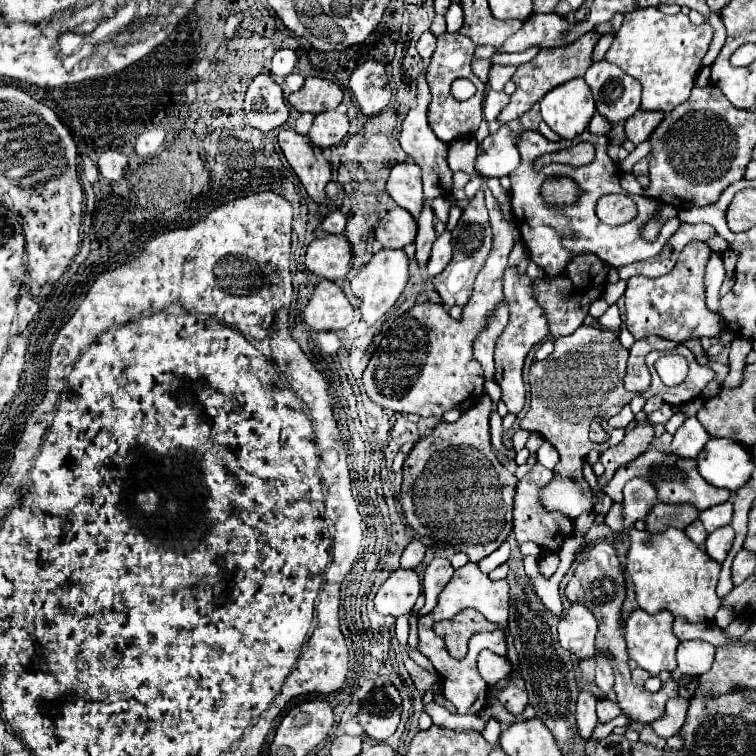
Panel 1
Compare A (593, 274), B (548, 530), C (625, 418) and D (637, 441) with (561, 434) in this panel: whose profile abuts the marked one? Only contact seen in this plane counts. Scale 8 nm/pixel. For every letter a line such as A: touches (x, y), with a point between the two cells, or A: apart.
A: touches (569, 334)
B: touches (545, 506)
C: touches (619, 412)
D: touches (615, 444)

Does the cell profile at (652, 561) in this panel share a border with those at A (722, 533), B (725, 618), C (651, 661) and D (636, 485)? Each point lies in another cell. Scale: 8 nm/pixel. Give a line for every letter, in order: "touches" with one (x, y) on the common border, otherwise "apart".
A: touches (710, 556)
B: touches (716, 613)
C: touches (655, 612)
D: touches (628, 541)

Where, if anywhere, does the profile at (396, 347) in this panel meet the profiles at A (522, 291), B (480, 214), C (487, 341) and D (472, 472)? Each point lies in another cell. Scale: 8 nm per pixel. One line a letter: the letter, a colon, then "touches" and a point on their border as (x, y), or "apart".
A: touches (502, 283)
B: touches (490, 249)
C: touches (477, 336)
D: touches (473, 404)

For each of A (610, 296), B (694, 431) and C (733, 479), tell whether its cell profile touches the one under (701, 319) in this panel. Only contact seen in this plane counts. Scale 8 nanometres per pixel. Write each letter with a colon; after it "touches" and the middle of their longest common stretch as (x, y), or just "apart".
A: touches (625, 287)
B: apart
C: apart

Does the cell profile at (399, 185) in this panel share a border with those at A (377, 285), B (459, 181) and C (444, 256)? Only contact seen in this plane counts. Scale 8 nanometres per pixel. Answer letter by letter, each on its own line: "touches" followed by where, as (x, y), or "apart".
A: apart
B: apart
C: apart

